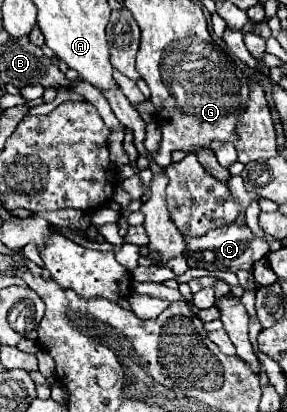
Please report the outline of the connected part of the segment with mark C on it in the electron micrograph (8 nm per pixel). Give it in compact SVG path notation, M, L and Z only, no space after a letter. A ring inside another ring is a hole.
M235 222L215 228L199 238L185 238L185 244L187 244L185 258L189 268L203 268L209 272L249 270L253 262L257 262L261 256L269 252L269 244L263 238L255 238L247 226L237 226Z

